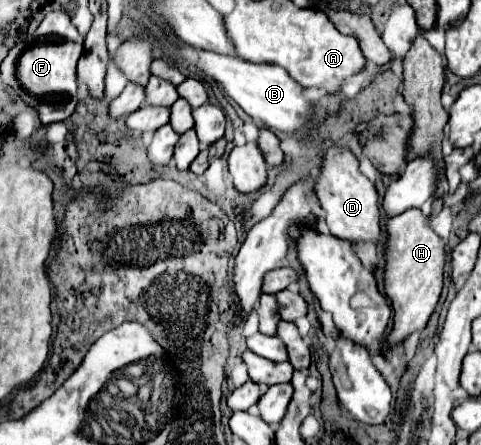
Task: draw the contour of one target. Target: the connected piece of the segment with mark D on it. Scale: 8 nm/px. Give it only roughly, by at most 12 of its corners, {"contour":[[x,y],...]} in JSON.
{"contour":[[324,143],[316,197],[330,233],[380,243],[378,191],[350,149]]}

